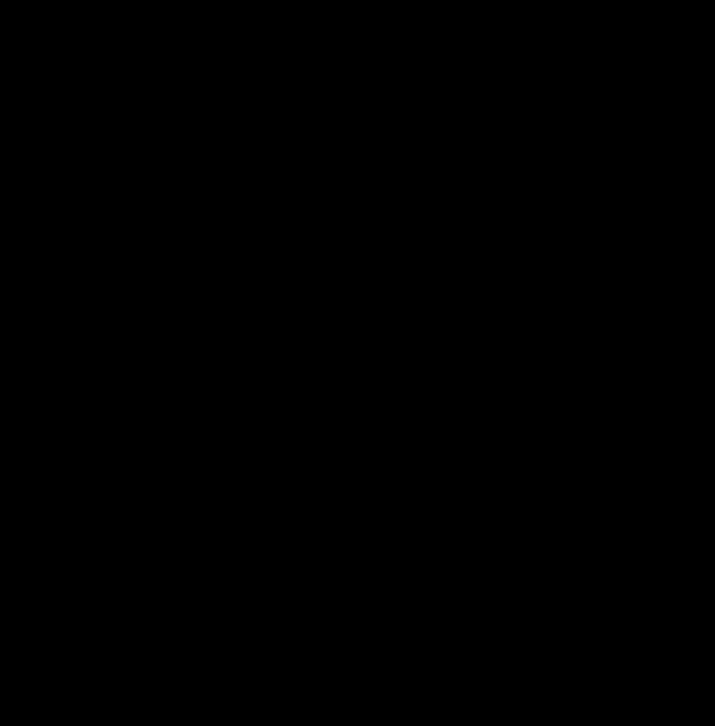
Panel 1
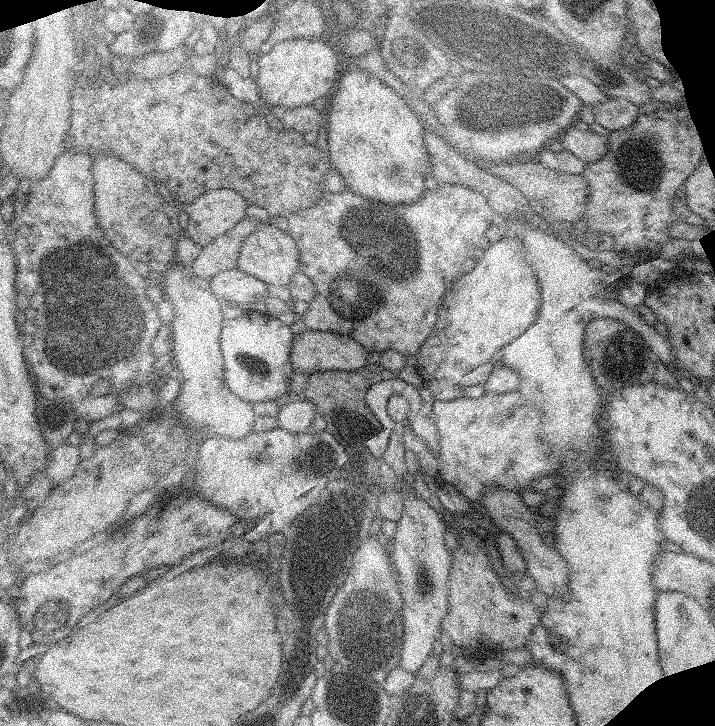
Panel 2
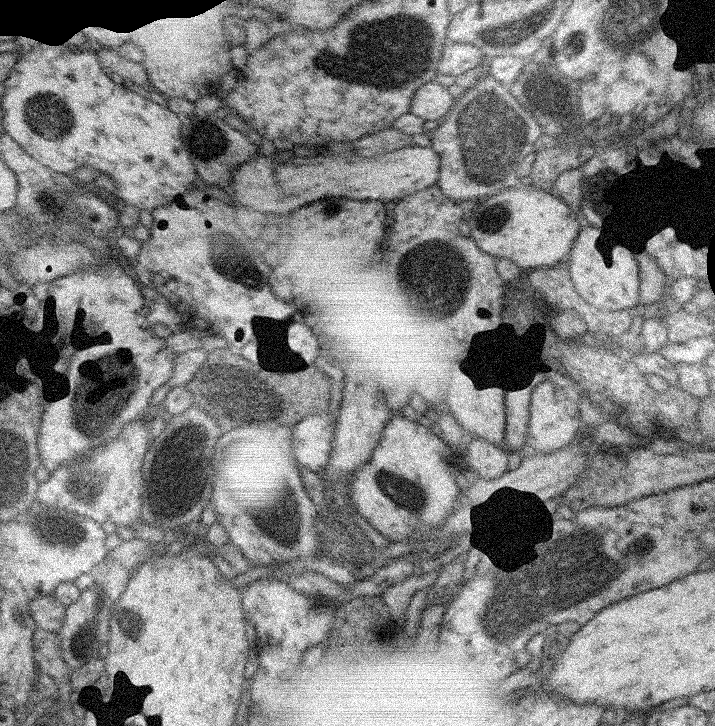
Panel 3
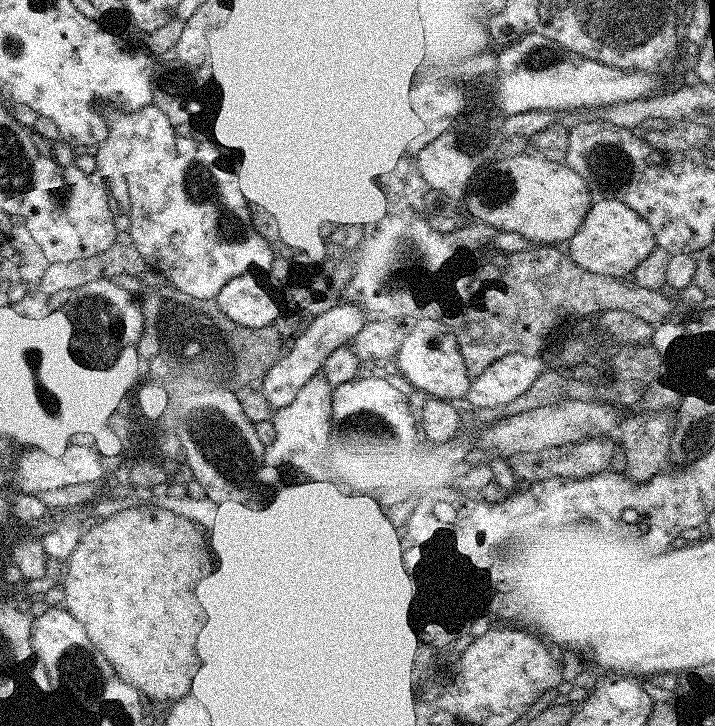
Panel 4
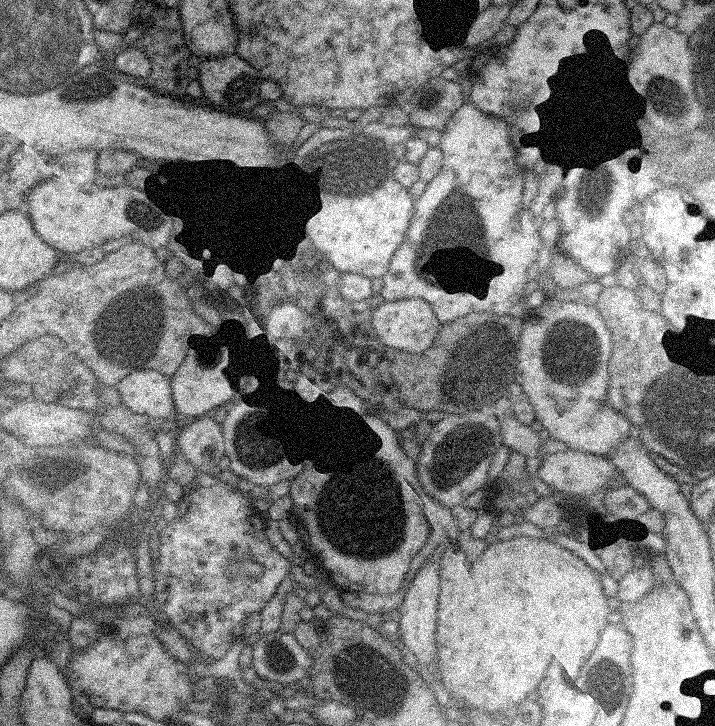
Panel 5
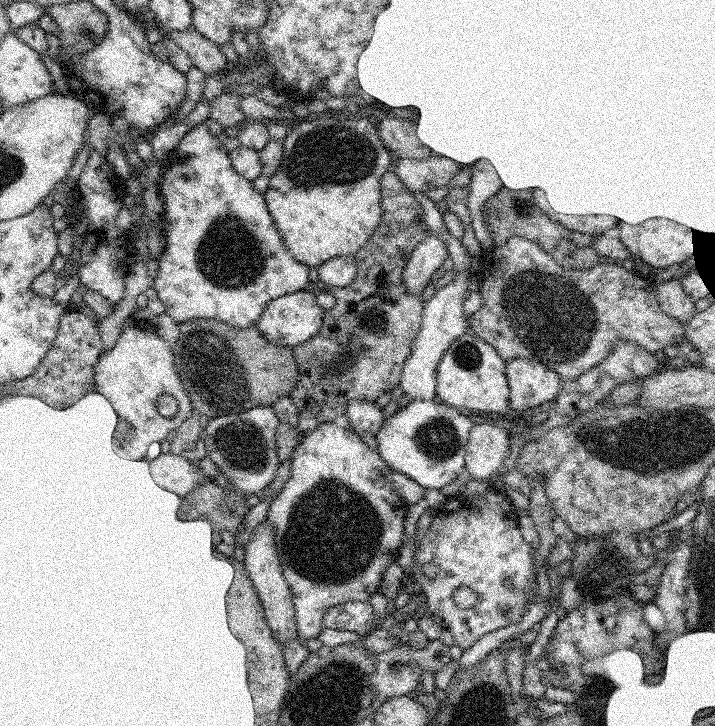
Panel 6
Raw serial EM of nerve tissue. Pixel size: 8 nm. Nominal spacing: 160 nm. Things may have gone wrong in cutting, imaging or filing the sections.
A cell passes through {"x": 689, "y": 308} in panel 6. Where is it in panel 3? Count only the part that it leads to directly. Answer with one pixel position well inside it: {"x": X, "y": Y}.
{"x": 651, "y": 278}

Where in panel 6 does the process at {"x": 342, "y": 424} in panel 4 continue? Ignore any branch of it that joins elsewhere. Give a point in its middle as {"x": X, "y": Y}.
{"x": 400, "y": 441}

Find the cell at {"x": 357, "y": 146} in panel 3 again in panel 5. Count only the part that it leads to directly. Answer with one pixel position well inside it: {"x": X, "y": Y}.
{"x": 283, "y": 127}

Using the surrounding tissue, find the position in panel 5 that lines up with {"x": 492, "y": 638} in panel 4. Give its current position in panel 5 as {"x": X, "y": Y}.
{"x": 163, "y": 650}

